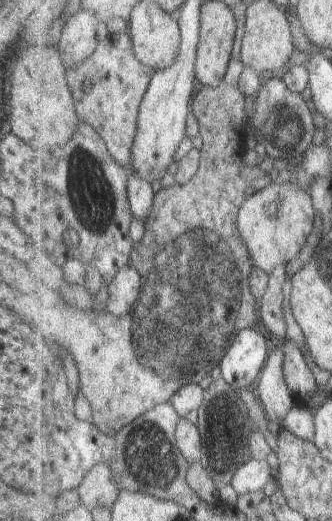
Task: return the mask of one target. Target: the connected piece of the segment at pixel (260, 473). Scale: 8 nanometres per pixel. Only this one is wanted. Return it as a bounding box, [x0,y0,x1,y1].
[232,457,273,494]

